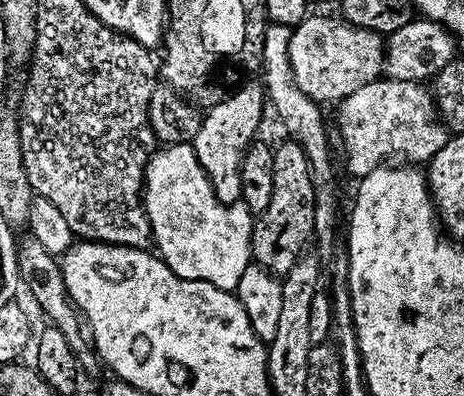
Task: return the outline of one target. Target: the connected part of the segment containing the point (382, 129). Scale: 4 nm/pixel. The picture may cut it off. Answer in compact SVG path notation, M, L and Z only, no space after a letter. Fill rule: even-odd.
M379 79L370 81L360 91L352 91L344 100L337 102L338 137L342 140L342 157L346 160L346 169L355 173L355 178L361 179L373 169L383 164L385 157L391 157L391 162L405 163L410 167L418 167L429 162L431 157L444 147L448 140L448 132L432 117L430 105L422 94L423 86L417 81L391 81Z

